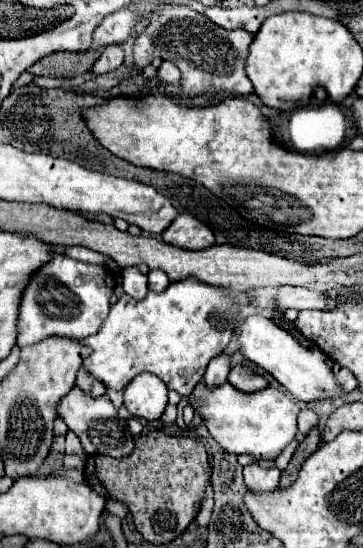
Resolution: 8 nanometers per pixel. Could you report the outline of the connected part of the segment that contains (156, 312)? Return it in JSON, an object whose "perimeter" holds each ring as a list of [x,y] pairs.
{"perimeter":[[[187,278],[181,282],[171,282],[169,288],[161,294],[149,292],[141,302],[123,294],[111,306],[99,332],[81,340],[81,344],[89,346],[93,350],[85,358],[83,368],[91,376],[95,376],[99,382],[103,382],[109,390],[123,390],[137,374],[151,372],[151,374],[159,376],[167,384],[169,390],[175,390],[179,396],[191,396],[191,392],[199,384],[209,360],[213,356],[219,356],[225,350],[225,346],[229,344],[229,340],[233,336],[233,320],[237,320],[237,316],[241,316],[241,306],[233,294],[229,294],[225,290],[217,290],[213,286],[205,286],[193,278]]]}

